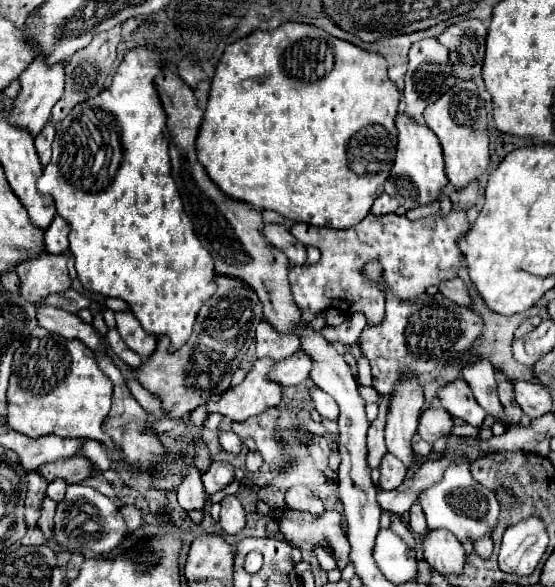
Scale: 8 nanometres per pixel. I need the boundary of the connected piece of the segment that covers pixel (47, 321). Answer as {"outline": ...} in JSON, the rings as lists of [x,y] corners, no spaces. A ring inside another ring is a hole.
{"outline":[[[40,304],[38,312],[36,312],[36,320],[38,320],[38,326],[42,326],[54,334],[60,334],[68,340],[78,338],[80,342],[84,342],[94,352],[96,350],[106,352],[106,346],[102,344],[98,332],[90,324],[84,324],[76,314],[70,314],[62,308],[56,308],[56,306]]]}

